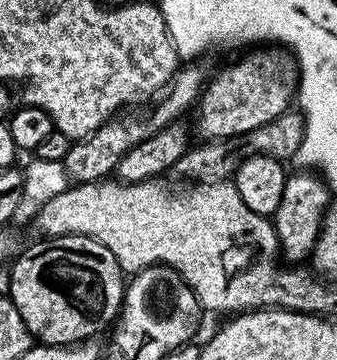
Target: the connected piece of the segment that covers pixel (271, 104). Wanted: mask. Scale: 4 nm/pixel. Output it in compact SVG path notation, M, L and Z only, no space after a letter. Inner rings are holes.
M247 54L240 62L225 67L212 82L210 79L197 102L199 119L195 130L200 139L217 142L243 138L288 113L297 94L297 66L287 58L279 54Z

